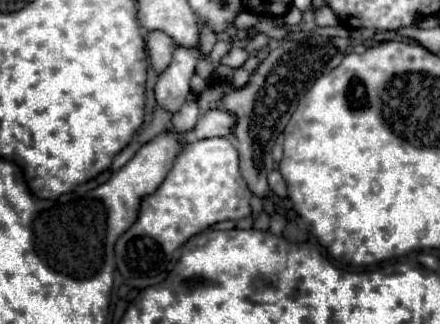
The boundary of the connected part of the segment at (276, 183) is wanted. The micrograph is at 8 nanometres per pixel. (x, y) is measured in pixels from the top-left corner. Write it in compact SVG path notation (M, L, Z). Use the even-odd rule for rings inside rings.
M273 169L269 175L267 175L267 181L269 181L269 187L271 191L281 197L281 199L287 199L287 189L285 189L285 181L281 177L281 173L277 169Z

